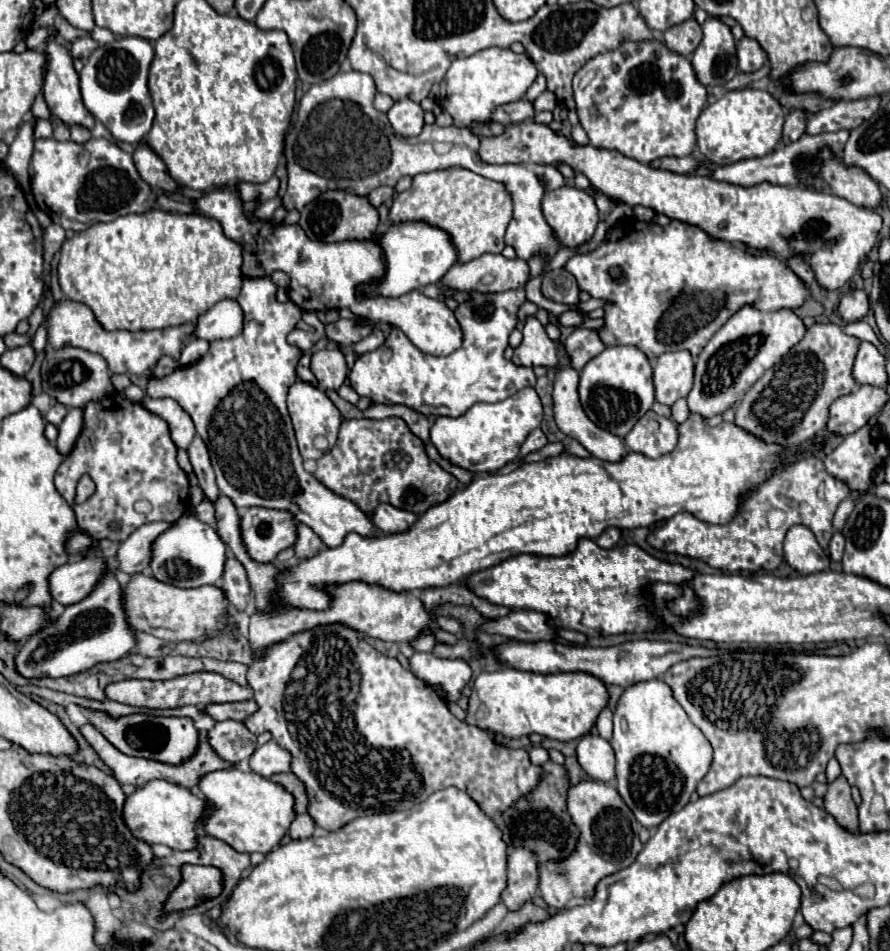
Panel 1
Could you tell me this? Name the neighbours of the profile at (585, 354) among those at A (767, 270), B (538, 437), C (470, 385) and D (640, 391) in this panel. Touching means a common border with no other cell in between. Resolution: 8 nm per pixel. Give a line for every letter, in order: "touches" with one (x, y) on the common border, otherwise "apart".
A: touches (600, 339)
B: apart
C: apart
D: touches (591, 359)

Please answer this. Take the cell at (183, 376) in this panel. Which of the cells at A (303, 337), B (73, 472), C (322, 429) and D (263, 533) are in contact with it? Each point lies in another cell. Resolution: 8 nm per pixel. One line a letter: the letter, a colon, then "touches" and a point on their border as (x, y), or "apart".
A: touches (290, 343)
B: touches (129, 399)
C: touches (291, 422)
D: touches (271, 508)

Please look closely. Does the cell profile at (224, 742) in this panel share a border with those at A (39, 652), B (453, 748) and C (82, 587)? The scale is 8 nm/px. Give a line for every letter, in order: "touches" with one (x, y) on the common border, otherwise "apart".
A: apart
B: touches (248, 729)
C: apart

